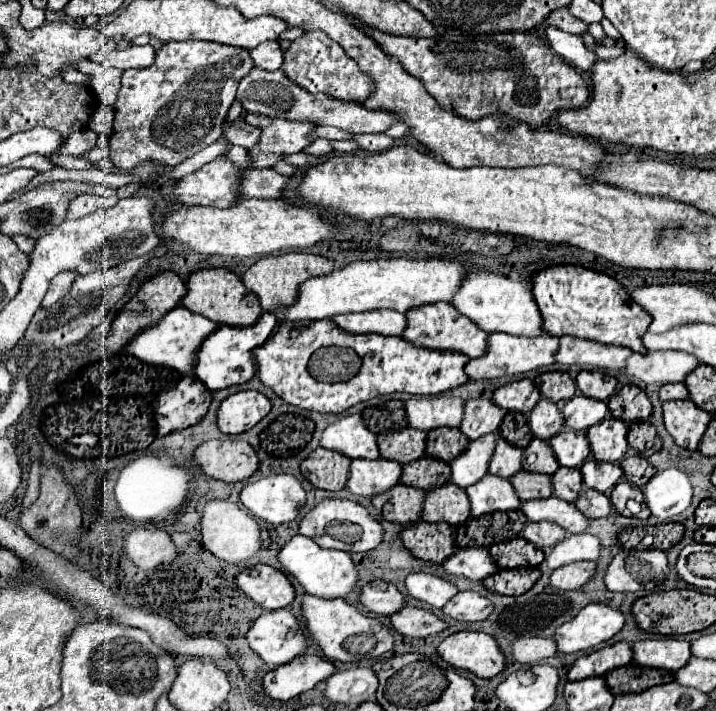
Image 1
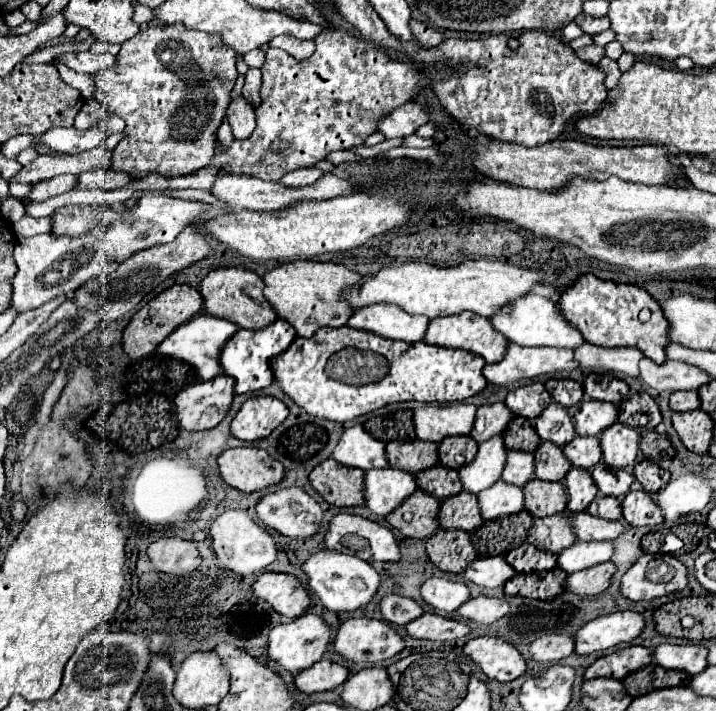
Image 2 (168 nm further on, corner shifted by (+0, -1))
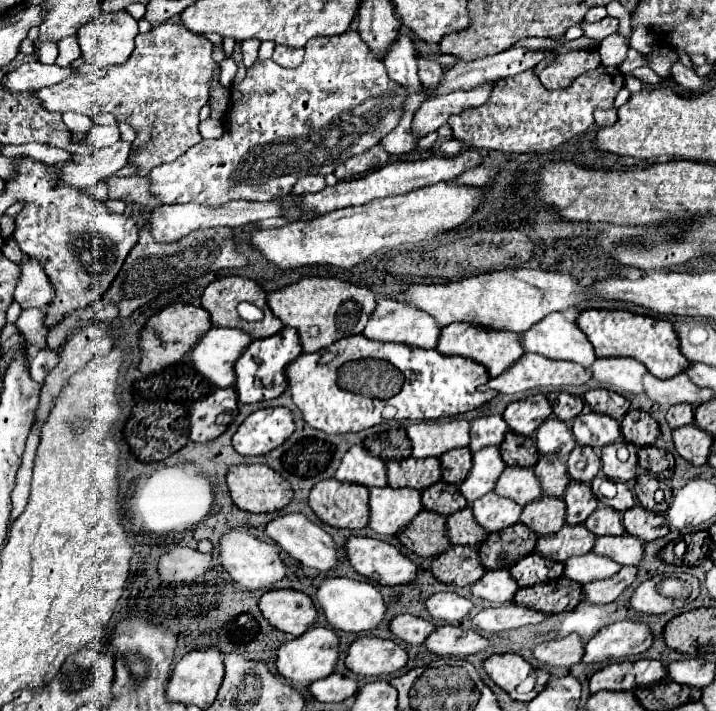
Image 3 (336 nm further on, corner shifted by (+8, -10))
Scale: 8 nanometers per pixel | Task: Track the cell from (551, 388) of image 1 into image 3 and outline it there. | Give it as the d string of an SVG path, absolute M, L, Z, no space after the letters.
M550 393L548 395L548 401L554 409L554 415L562 421L570 421L574 419L582 407L584 407L584 401L576 395L570 395L570 393Z

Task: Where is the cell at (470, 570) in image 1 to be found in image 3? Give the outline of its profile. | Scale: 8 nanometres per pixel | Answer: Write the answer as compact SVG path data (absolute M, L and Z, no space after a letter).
M498 569L498 571L486 571L478 583L470 585L470 591L476 597L492 603L512 603L518 591L518 583L514 581L508 569Z

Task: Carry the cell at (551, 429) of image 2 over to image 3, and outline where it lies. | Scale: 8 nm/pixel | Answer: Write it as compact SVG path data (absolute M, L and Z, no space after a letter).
M550 417L536 431L536 447L540 453L554 453L560 457L568 457L570 451L576 447L576 439L564 421Z

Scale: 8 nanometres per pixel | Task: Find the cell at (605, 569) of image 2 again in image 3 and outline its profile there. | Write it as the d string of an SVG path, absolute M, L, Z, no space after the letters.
M622 567L618 575L604 579L604 581L594 581L584 585L584 599L590 603L612 603L616 601L624 589L628 589L638 575L636 567Z

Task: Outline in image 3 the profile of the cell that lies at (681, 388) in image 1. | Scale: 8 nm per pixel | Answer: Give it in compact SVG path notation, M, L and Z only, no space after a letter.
M682 403L682 405L670 407L670 411L666 413L666 421L668 421L668 425L670 425L672 429L694 423L694 411L692 411L692 405Z

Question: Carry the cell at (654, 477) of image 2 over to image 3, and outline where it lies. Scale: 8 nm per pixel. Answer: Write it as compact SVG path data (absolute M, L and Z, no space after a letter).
M646 473L646 475L636 477L636 481L634 481L634 495L636 495L638 503L640 503L642 507L646 507L648 511L664 513L668 505L666 505L666 503L658 505L658 503L654 501L654 493L656 493L658 489L660 489L660 479L658 479L656 475Z

